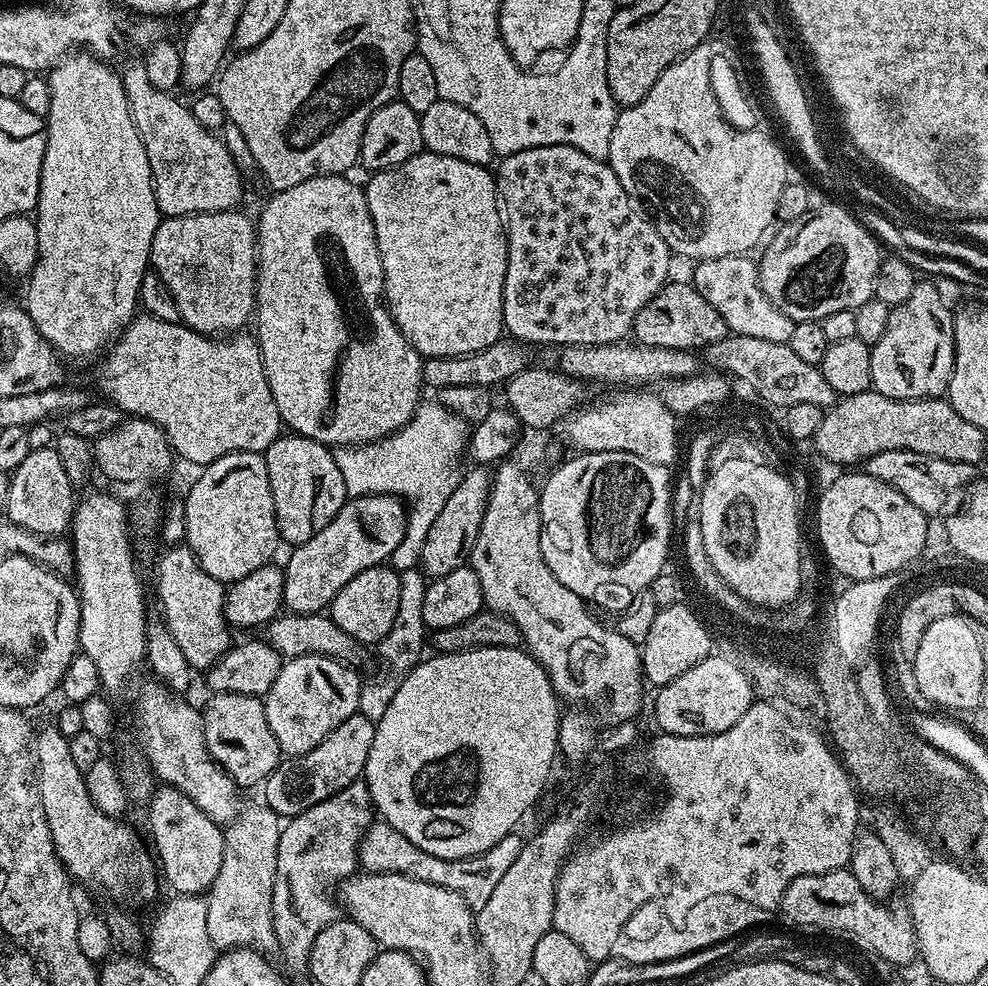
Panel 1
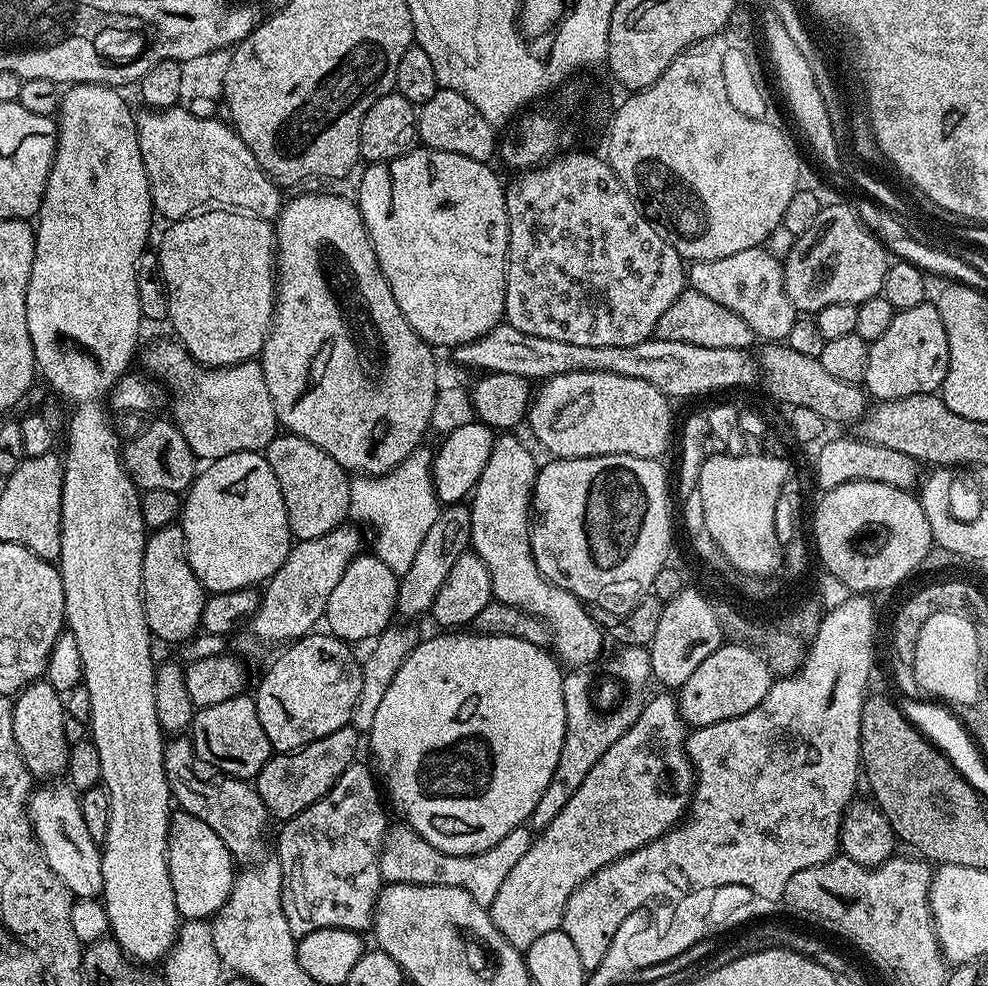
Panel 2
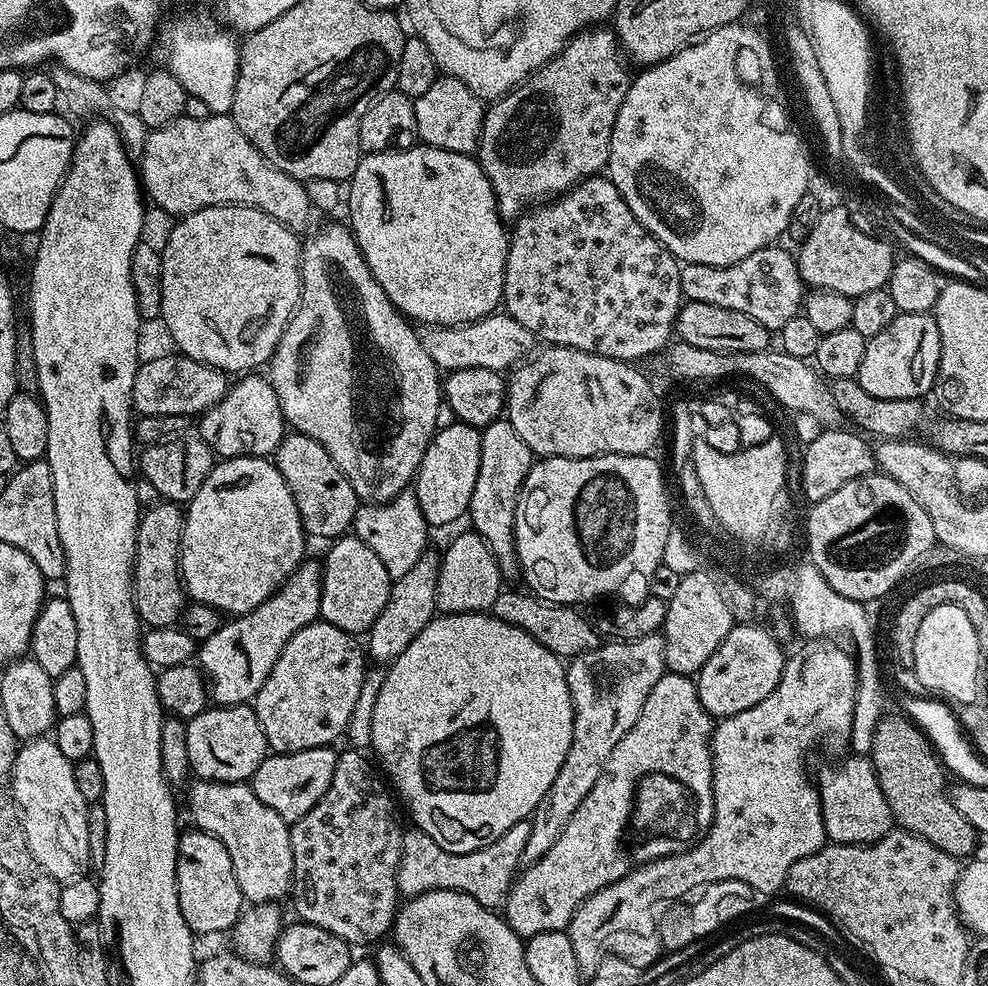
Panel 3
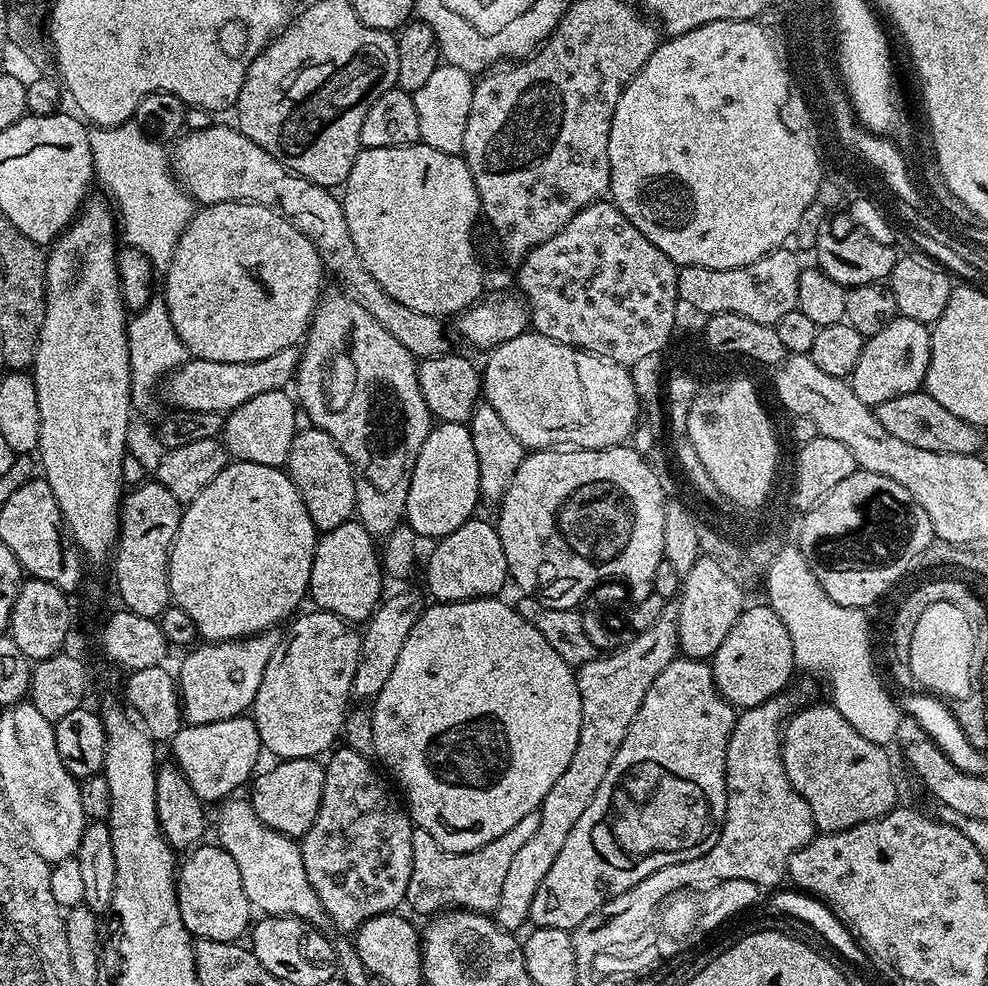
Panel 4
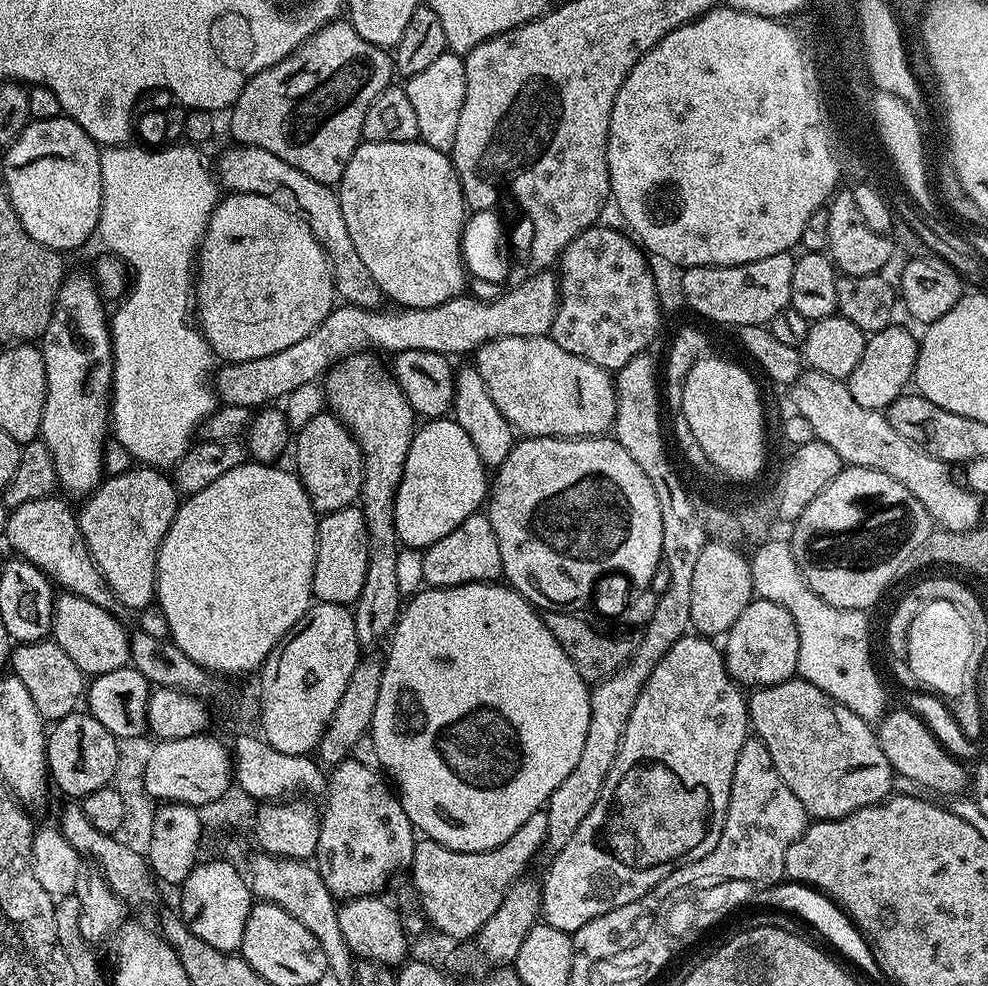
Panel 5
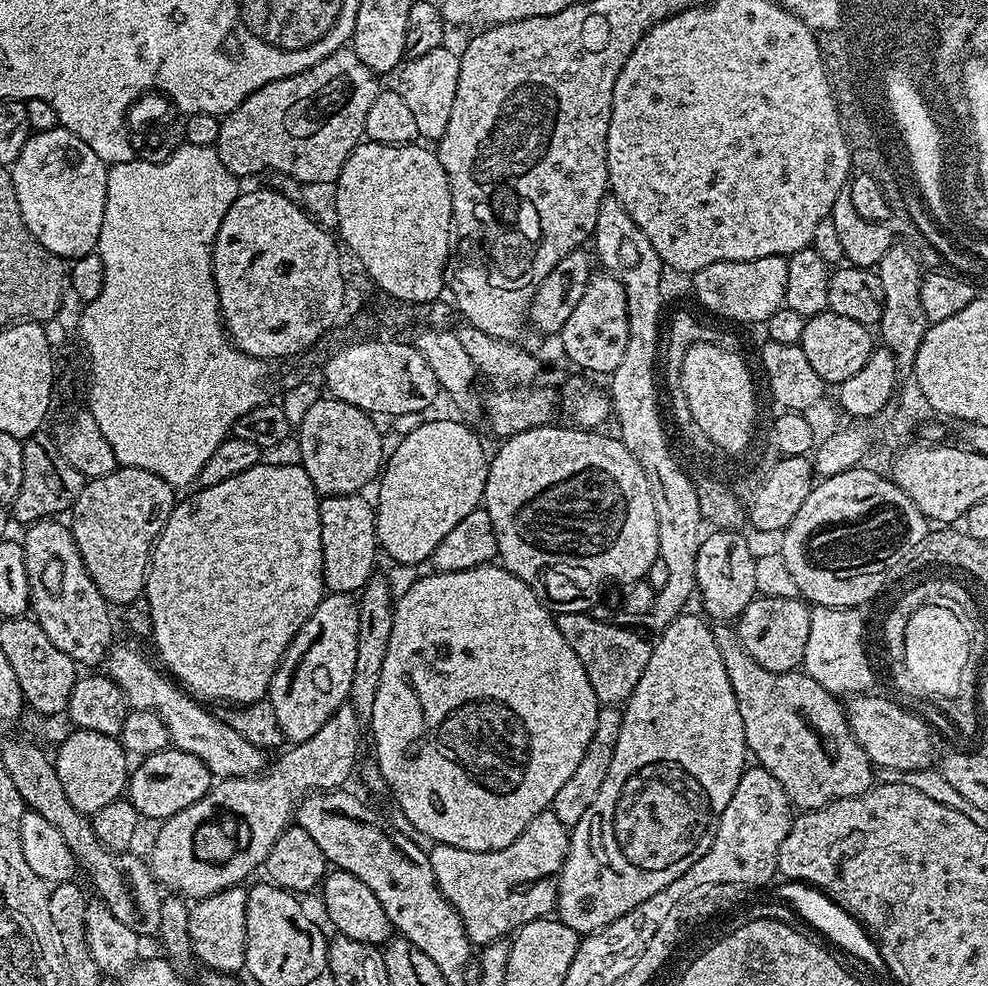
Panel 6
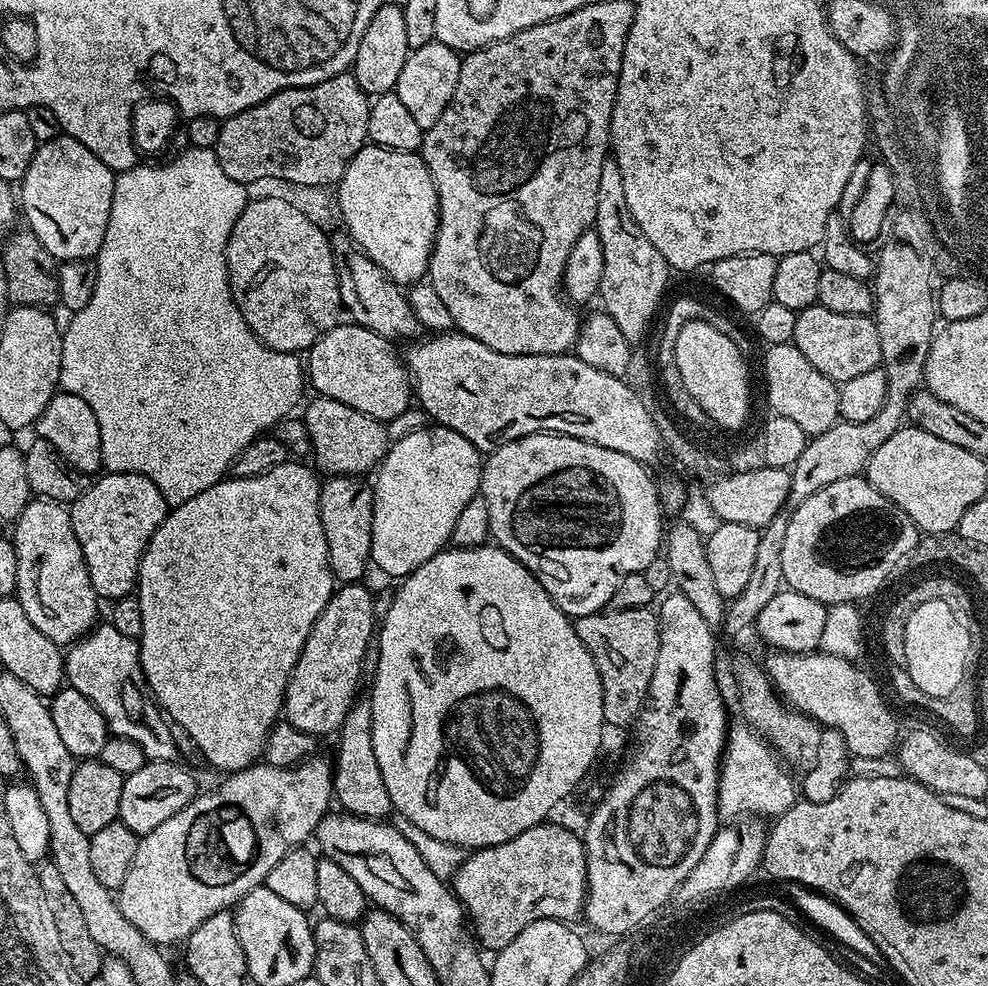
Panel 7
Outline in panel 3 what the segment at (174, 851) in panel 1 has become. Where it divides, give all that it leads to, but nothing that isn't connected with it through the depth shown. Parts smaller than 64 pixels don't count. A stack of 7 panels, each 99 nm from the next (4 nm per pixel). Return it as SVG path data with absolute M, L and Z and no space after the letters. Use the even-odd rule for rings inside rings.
M199 830L191 831L181 831L176 847L176 885L182 918L186 918L186 926L190 926L193 934L200 935L201 932L204 936L212 936L215 932L231 933L246 901L234 878L230 854L226 854L226 846L222 846L218 838Z

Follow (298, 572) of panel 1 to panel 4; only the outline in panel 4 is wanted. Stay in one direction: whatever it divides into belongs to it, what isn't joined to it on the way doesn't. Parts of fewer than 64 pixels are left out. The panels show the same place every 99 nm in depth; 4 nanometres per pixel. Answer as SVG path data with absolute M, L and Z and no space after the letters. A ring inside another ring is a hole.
M269 630L243 640L217 640L193 647L178 671L183 719L190 724L205 724L245 715L258 694L258 686L262 686L262 674L266 674L266 662L274 654L277 639L277 633Z

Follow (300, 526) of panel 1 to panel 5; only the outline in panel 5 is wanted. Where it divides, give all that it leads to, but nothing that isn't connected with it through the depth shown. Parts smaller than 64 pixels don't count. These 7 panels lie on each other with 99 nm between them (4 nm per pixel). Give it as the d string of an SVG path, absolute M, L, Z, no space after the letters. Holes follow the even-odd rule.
M324 410L317 416L312 416L300 428L300 433L295 433L294 448L296 444L296 465L294 471L299 476L306 494L310 498L312 507L317 513L323 514L342 510L343 508L353 507L359 501L362 482L364 481L364 456L360 453L360 447L355 436L348 431L337 416L332 415L331 411Z

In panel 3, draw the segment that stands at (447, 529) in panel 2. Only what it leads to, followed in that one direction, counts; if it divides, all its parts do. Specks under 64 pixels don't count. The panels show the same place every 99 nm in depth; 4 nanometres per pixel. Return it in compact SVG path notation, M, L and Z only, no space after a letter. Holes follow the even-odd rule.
M426 550L422 558L418 558L411 570L402 574L402 578L393 580L390 598L386 606L382 606L382 614L374 622L374 626L368 629L366 633L366 652L369 657L377 660L375 662L380 666L387 666L422 634L422 630L432 621L436 611L436 591L438 590L438 570L440 569L440 556L432 553L432 550Z

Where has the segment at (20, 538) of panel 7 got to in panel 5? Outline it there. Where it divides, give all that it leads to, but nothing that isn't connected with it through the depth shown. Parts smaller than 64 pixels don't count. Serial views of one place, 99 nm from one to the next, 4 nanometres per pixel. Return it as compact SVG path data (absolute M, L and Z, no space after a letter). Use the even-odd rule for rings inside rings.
M65 591L55 597L52 606L51 639L56 641L66 655L72 659L74 666L82 672L85 668L111 668L118 670L125 667L131 658L131 642L129 629L110 615L102 606L94 606L94 602L86 602L86 598Z

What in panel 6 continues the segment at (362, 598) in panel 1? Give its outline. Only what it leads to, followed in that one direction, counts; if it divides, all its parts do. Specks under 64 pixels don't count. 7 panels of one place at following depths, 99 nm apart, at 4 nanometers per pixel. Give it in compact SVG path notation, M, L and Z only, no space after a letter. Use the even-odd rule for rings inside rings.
M355 492L345 496L326 496L320 501L322 526L322 570L324 586L329 593L359 593L377 571L376 509L367 495Z

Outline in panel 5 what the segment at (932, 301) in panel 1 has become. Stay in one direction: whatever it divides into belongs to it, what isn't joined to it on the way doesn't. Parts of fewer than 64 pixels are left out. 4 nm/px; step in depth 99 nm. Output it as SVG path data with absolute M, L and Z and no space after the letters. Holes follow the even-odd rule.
M899 326L871 333L866 342L866 350L862 350L862 359L858 361L858 366L854 366L846 381L854 402L858 402L858 406L884 410L898 397L905 395L907 388L904 387L913 383L916 374L919 349L917 337L912 337Z

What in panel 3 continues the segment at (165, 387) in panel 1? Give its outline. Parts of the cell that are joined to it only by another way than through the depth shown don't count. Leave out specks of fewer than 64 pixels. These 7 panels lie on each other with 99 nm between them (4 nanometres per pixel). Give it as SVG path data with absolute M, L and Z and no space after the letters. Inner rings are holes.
M244 374L240 380L229 387L225 394L214 407L203 413L198 420L199 439L207 442L217 457L227 458L229 456L263 456L271 457L276 447L282 443L286 435L286 421L282 414L282 406L278 406L278 394L274 394L271 379L260 377L260 374Z

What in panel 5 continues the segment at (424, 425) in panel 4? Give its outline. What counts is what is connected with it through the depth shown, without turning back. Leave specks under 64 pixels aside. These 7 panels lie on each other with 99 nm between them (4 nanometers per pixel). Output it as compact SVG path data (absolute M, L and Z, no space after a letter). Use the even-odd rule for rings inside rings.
M372 350L353 352L339 364L332 365L323 377L322 385L328 391L332 415L348 427L355 436L360 453L364 456L364 481L358 501L364 509L368 531L368 565L362 594L351 609L354 630L361 649L376 648L389 639L402 611L400 600L400 552L402 545L394 530L394 498L402 482L406 454L416 434L418 417L406 402L396 377Z

